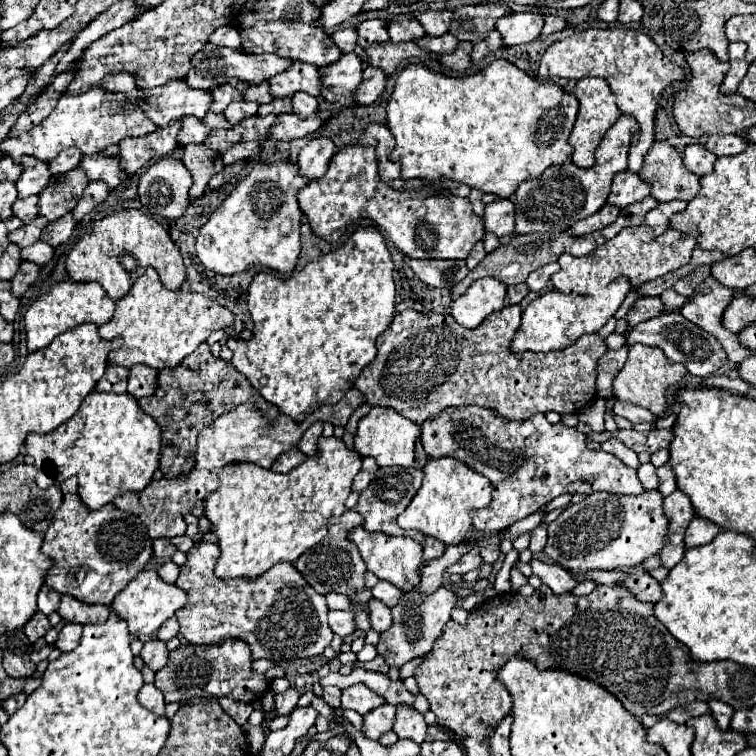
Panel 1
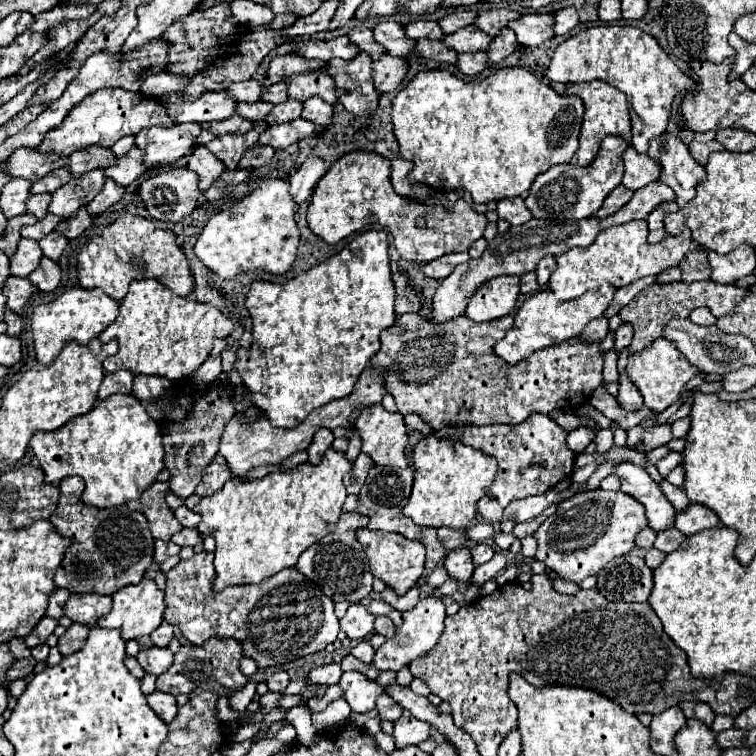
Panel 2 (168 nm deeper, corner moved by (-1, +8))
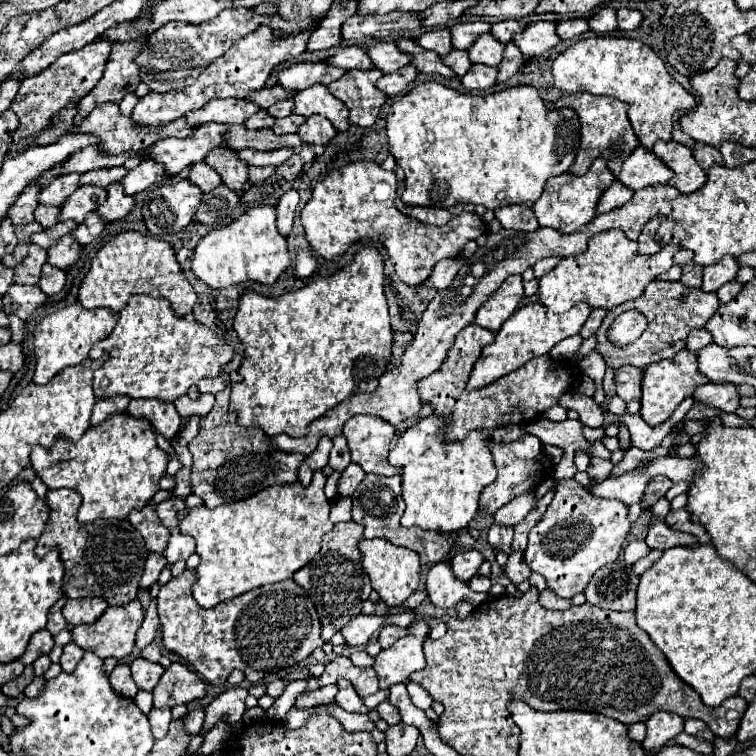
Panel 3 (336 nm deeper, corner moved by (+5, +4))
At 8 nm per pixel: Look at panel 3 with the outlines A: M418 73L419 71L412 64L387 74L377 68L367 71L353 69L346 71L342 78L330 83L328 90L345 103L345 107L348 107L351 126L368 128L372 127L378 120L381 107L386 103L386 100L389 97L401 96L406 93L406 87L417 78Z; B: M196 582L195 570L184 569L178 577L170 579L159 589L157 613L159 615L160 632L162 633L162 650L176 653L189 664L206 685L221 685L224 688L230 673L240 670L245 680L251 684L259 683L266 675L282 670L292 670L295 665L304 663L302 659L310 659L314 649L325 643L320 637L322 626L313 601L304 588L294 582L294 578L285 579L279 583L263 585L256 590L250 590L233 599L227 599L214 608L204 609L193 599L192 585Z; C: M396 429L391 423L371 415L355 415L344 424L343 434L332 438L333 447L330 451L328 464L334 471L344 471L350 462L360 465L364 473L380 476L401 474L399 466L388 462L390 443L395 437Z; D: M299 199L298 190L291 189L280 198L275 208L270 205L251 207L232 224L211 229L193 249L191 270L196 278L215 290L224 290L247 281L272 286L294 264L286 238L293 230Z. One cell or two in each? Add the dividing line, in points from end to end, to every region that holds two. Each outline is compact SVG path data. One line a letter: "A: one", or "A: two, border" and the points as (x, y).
A: two, border (385, 74), (376, 82), (376, 85), (389, 96)
B: one
C: two, border (343, 434), (347, 448), (351, 461)
D: two, border (275, 207), (275, 227), (285, 238)

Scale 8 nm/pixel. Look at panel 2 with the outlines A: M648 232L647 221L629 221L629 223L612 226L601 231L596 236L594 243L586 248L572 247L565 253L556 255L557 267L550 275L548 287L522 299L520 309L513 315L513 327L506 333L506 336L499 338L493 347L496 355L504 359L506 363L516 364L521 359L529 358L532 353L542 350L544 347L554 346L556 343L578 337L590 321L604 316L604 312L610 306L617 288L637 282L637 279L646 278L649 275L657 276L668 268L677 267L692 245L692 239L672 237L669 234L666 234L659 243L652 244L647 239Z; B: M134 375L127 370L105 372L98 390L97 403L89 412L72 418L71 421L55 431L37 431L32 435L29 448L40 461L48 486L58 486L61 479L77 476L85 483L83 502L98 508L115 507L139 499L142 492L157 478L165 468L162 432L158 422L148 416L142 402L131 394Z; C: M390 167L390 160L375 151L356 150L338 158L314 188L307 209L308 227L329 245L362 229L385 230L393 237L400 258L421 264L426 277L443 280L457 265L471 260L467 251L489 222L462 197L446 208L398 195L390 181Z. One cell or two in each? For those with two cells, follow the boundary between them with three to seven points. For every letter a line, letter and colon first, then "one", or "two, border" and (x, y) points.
A: two, border (548, 286), (562, 300), (575, 298), (583, 292), (594, 289), (606, 282), (616, 288)
B: two, border (130, 394), (112, 393), (105, 398), (97, 400)
C: two, border (466, 252), (449, 252), (421, 264)

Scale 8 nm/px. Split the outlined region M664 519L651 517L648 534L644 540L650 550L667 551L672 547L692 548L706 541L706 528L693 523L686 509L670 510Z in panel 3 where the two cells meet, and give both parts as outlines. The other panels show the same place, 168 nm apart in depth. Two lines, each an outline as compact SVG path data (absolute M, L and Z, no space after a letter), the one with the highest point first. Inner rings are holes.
M686 509L670 510L670 513L664 519L666 525L676 531L694 535L701 542L706 541L708 534L706 528L699 523L693 523L690 513Z
M651 517L647 532L648 534L644 541L650 547L650 550L664 552L667 549L672 549L672 547L692 548L699 546L701 542L694 535L671 529L664 522L664 518Z

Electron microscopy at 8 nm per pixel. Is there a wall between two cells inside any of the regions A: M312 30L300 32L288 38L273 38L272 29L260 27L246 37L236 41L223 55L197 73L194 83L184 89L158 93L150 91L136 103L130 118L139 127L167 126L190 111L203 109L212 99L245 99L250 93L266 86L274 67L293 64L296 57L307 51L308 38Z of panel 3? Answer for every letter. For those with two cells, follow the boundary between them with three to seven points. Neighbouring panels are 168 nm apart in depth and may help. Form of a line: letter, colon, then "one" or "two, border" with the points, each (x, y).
A: one

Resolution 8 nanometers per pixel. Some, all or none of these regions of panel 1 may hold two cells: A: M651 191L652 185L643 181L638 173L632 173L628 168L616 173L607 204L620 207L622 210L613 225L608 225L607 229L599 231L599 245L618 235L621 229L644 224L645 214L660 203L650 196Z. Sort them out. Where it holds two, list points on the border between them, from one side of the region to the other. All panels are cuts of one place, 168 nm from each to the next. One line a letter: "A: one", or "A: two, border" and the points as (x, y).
A: two, border (649, 196), (647, 195), (641, 200), (628, 204), (622, 210)

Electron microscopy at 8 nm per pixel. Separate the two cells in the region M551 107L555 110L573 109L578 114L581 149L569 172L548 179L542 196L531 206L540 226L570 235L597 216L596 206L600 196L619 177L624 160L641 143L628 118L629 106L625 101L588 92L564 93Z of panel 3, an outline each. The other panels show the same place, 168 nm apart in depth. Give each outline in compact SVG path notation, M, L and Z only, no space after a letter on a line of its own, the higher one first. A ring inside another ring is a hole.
M588 92L564 93L551 106L552 109L573 109L578 114L581 126L581 149L579 150L575 163L570 166L571 175L583 176L590 169L595 159L603 159L613 177L620 175L624 160L641 146L640 140L632 128L628 118L628 104L615 97Z
M595 159L589 171L583 176L571 175L567 172L548 179L542 196L531 204L539 225L551 227L565 235L579 231L580 227L587 226L588 222L592 222L597 216L596 206L600 196L615 179L603 159Z

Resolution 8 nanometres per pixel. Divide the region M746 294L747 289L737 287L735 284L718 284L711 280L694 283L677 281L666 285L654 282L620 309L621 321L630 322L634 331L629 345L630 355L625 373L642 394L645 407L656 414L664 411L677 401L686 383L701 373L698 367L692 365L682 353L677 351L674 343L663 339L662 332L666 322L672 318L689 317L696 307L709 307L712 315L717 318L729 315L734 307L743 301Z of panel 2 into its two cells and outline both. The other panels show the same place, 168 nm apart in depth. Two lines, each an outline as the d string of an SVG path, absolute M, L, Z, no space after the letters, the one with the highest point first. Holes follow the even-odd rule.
M696 281L694 283L667 283L666 285L654 282L650 287L639 292L628 305L620 309L619 314L623 322L630 322L634 336L631 336L629 353L635 354L645 350L657 337L662 337L666 322L672 318L689 317L696 307L709 307L714 317L720 318L734 310L746 297L747 289L737 287L735 284L718 284L714 281Z
M657 337L649 347L645 347L645 350L628 355L628 366L625 373L642 394L644 406L659 414L677 401L682 388L701 371L677 351L674 343L663 337Z

